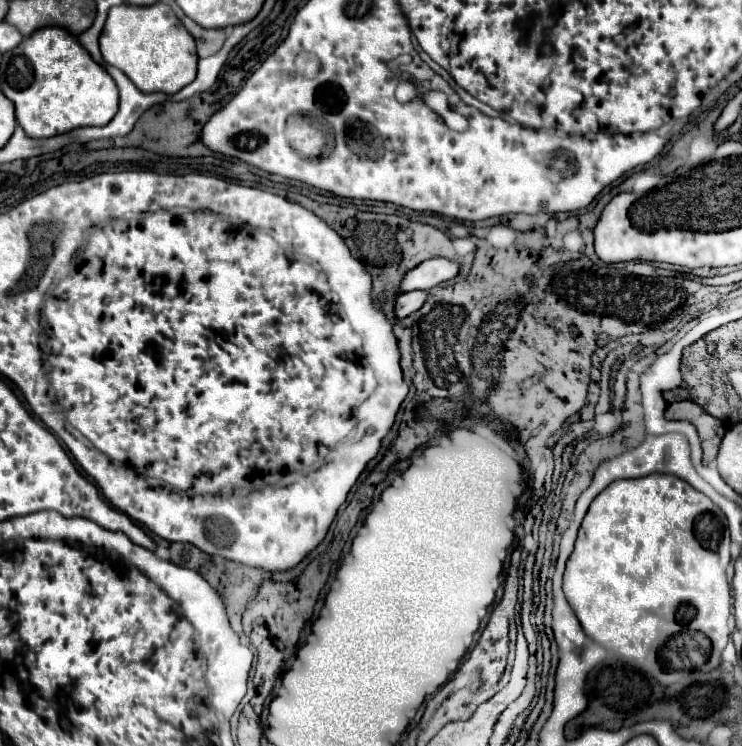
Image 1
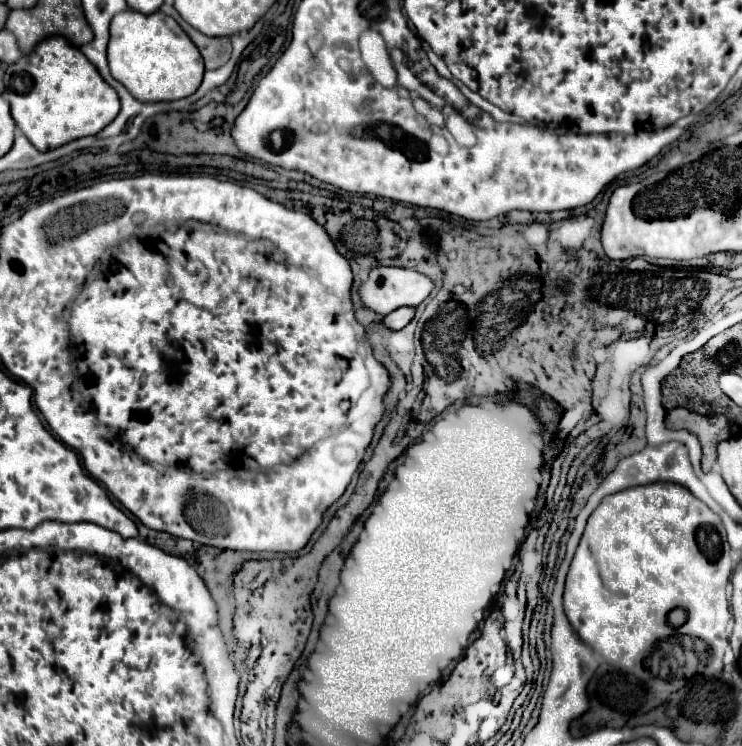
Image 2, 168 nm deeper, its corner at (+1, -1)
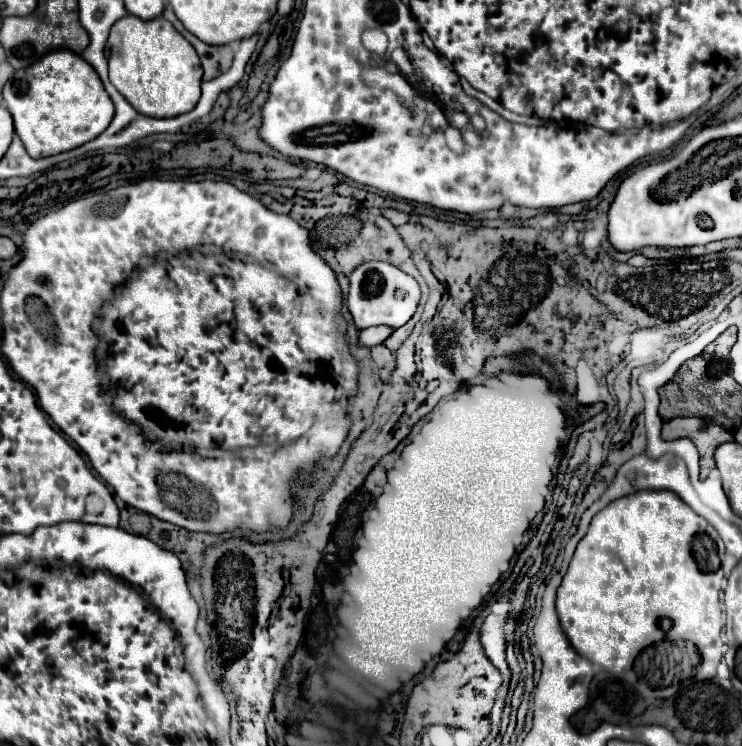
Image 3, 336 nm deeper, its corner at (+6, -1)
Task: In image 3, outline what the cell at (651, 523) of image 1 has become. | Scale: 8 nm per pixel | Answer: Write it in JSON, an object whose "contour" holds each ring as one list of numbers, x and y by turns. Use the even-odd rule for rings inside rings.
{"contour":[[640,490,632,492,628,496,622,496,618,500,612,500,604,510,600,510,586,532,586,536,578,542,578,548,570,560,568,572,562,580,562,586,558,588,558,598,556,598,556,610,560,624,570,640,570,644,576,648,578,654,586,656,590,662,602,666,616,678,632,684,646,700,656,700,656,698,670,698,678,692,678,684,686,678,694,680,710,680,716,676,716,668,720,664,722,652,724,652,724,642,720,640,722,632,722,610,720,610,720,582,722,582,722,560,724,560,724,542,718,536,716,528,708,524,706,518,698,516,686,502,682,502,674,492,670,490]]}

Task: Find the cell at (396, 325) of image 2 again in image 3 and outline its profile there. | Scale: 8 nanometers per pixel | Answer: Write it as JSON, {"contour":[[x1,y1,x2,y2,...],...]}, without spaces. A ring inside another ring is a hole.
{"contour":[[372,326,372,328,366,328,360,332,360,342,368,348,376,346,376,344,382,344,390,334,392,334,394,328,390,326]]}

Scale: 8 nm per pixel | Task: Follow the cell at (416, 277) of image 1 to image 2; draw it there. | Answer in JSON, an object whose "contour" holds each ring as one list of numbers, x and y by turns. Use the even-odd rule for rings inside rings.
{"contour":[[377,266,369,272,369,278,359,286,359,296,361,296,361,302,367,310,371,310,379,316,387,316,389,312,403,308,403,306,417,308,431,294,431,290,433,290,433,282,415,270]]}

